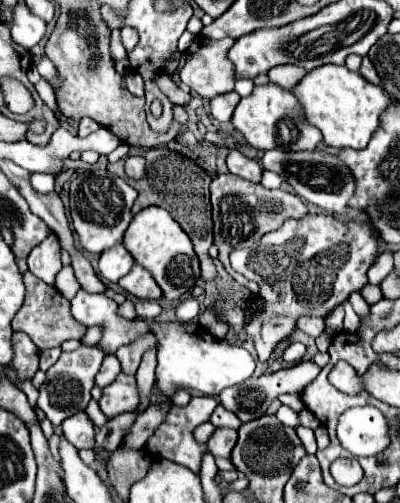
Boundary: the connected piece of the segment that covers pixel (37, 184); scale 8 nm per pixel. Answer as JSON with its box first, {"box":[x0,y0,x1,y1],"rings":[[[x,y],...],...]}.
{"box":[31,174,55,194],"rings":[[[33,174],[31,176],[31,188],[39,194],[53,192],[53,182],[55,182],[55,178],[49,174]]]}

